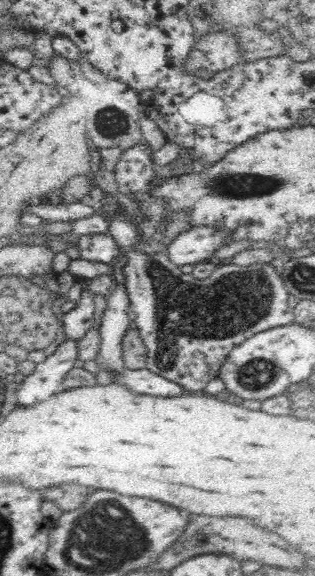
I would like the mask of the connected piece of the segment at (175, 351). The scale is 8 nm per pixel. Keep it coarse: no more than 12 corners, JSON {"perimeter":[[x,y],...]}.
{"perimeter":[[96,153],[93,198],[146,367],[202,391],[233,347],[297,321],[282,272],[174,265]]}

